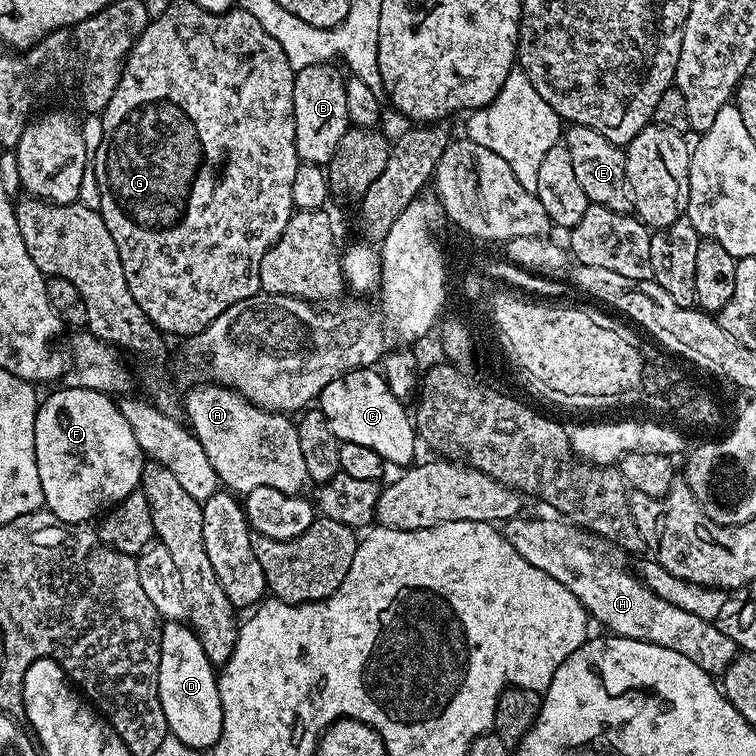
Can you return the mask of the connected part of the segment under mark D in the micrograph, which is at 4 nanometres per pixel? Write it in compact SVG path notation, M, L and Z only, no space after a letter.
M168 622L160 629L158 694L171 735L197 750L207 750L214 746L214 742L218 742L222 734L218 672L206 658L202 642L198 642L195 632L187 623Z

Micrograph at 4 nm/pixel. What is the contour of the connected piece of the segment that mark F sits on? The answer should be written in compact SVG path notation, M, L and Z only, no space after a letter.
M60 386L45 400L43 397L36 409L34 454L38 462L38 478L42 482L44 508L61 524L83 524L91 521L91 516L99 517L105 510L119 504L140 488L140 476L146 463L138 438L134 438L134 430L130 430L130 422L122 418L119 403L109 393L67 386Z

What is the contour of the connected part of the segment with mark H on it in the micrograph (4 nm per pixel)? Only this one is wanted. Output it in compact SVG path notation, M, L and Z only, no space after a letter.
M517 518L507 521L503 525L502 531L504 537L510 542L510 546L514 546L514 550L518 550L518 554L522 554L522 558L526 558L526 562L530 562L530 566L538 566L538 570L545 572L550 578L554 578L558 582L562 582L562 586L566 586L566 590L570 590L570 594L574 594L574 598L578 598L585 609L590 613L591 619L596 620L600 624L605 624L607 631L614 636L625 636L626 638L634 638L635 640L645 640L654 646L666 646L666 650L678 650L678 654L683 654L686 658L690 658L690 662L695 662L697 666L702 666L702 670L713 674L722 674L730 666L730 662L736 659L738 649L736 643L726 634L722 634L722 630L718 630L718 626L714 626L710 622L706 622L702 618L698 618L698 614L690 614L690 610L682 610L678 606L674 606L674 602L666 602L666 598L658 598L658 594L654 594L654 590L650 590L644 585L643 579L639 575L628 573L628 568L624 565L625 557L621 555L615 547L609 546L607 543L601 542L599 539L590 538L589 533L573 526L571 523L565 522L560 518L552 518L556 520L524 520L525 518Z

